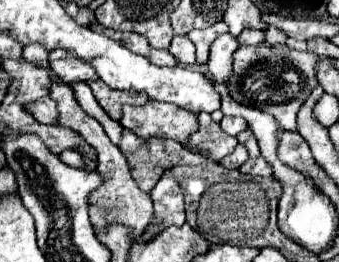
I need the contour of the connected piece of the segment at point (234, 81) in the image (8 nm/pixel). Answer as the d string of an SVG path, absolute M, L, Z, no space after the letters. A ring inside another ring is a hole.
M257 44L239 46L233 54L233 70L227 80L227 90L239 104L265 110L275 116L283 130L297 132L295 116L315 86L315 62L319 58L311 52L291 50L285 44Z

